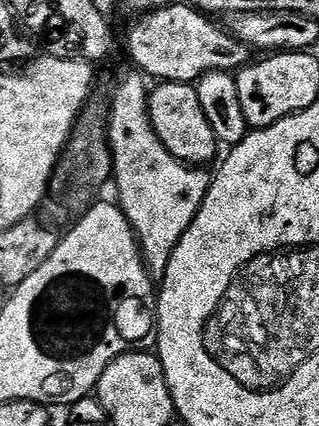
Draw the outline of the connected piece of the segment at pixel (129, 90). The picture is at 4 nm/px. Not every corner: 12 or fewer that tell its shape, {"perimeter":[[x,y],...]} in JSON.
{"perimeter":[[125,73],[107,105],[112,184],[149,276],[195,219],[210,174],[155,135]]}

